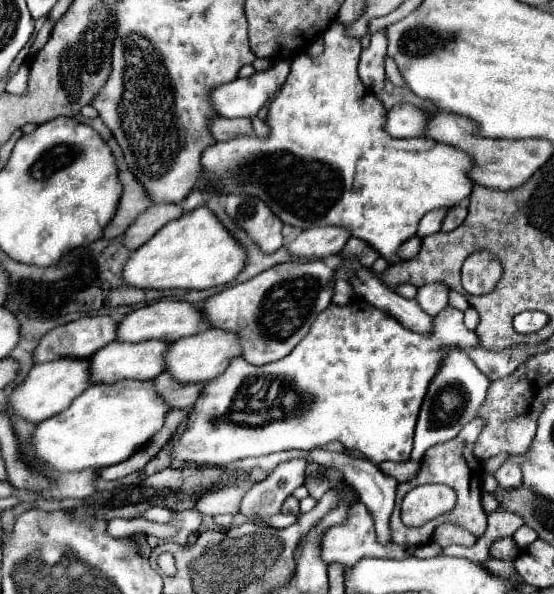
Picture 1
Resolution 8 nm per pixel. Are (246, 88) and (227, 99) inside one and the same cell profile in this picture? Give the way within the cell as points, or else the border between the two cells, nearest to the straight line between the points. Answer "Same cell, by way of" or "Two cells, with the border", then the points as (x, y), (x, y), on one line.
Same cell, by way of (236, 91)

